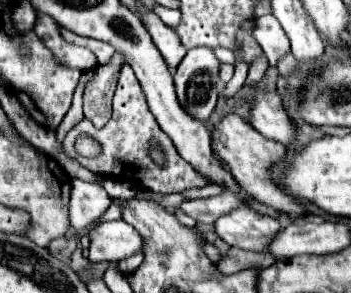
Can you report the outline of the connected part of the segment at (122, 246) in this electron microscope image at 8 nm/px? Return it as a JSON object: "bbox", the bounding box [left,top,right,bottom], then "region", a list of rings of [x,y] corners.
{"bbox":[89,220,143,262],"region":[[[125,220],[105,222],[89,228],[91,236],[91,262],[113,260],[119,262],[133,254],[143,252],[143,238]]]}

